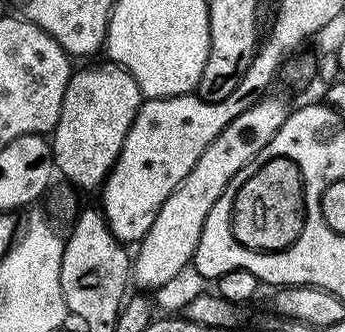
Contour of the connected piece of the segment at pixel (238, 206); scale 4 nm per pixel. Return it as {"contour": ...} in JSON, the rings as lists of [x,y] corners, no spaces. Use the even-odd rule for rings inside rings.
{"contour":[[[273,156],[263,161],[253,174],[238,184],[230,199],[228,221],[232,227],[238,227],[235,232],[238,239],[242,239],[246,246],[258,249],[258,243],[254,243],[254,239],[258,239],[258,231],[242,231],[242,223],[278,223],[278,243],[274,243],[274,249],[287,248],[296,241],[301,225],[309,216],[309,186],[300,167],[292,164],[288,157]]]}

